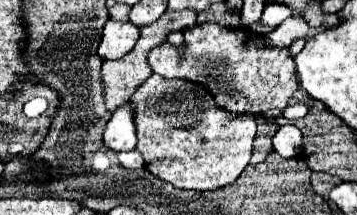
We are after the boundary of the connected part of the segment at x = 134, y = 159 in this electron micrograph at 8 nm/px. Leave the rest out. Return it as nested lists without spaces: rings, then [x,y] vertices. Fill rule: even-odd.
[[[131,151],[131,153],[119,153],[119,161],[123,167],[127,169],[139,169],[143,167],[143,159],[139,151]]]

